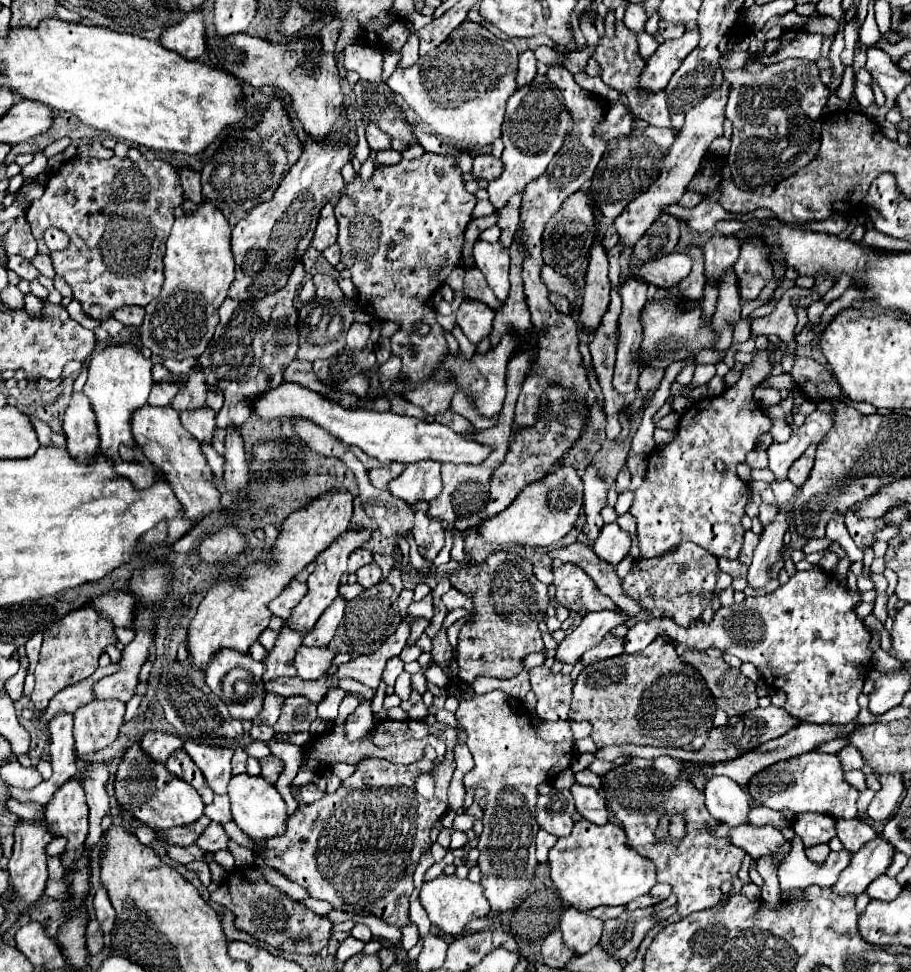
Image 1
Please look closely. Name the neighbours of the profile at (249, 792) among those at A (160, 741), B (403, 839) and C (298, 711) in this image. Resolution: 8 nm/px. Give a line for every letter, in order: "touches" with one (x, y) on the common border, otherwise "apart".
A: apart
B: touches (276, 835)
C: apart

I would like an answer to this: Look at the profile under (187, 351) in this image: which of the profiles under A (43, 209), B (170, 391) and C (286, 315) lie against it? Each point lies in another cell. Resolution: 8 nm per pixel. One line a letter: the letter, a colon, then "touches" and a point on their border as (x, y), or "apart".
A: touches (163, 264)
B: apart
C: touches (214, 329)

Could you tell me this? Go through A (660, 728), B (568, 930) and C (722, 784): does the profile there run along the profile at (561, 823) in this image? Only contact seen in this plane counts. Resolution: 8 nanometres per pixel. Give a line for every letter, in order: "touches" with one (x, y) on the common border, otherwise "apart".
A: apart
B: apart
C: apart

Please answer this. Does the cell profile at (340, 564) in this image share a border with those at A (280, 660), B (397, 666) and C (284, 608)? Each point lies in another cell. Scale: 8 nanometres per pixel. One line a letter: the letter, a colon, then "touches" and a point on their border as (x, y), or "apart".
A: touches (294, 628)
B: apart
C: touches (299, 602)

